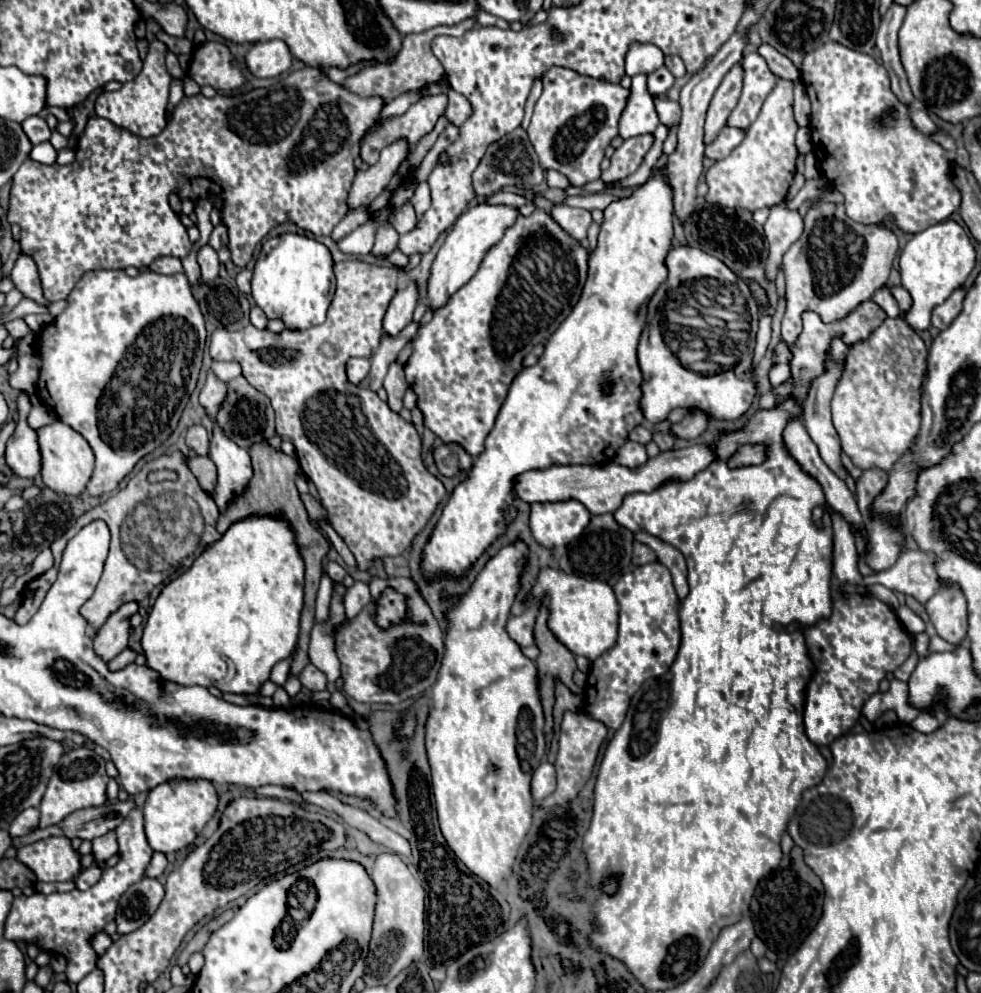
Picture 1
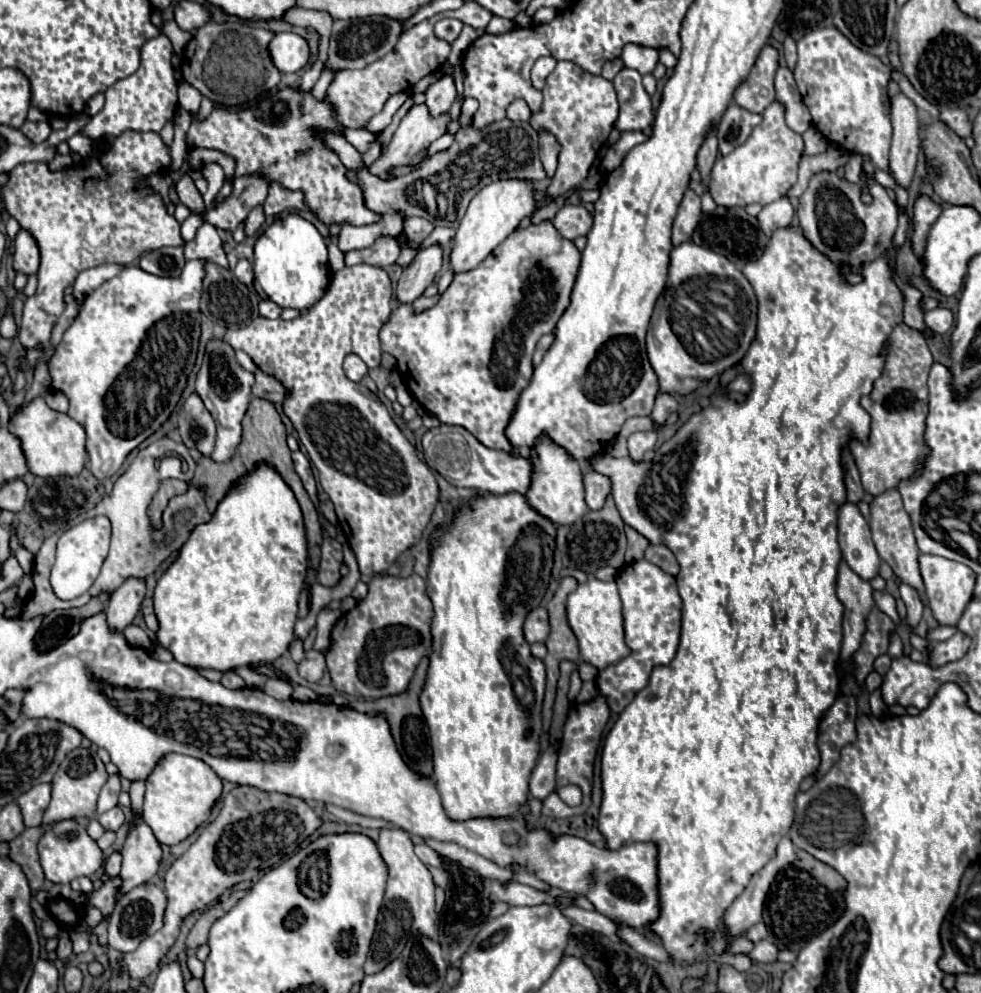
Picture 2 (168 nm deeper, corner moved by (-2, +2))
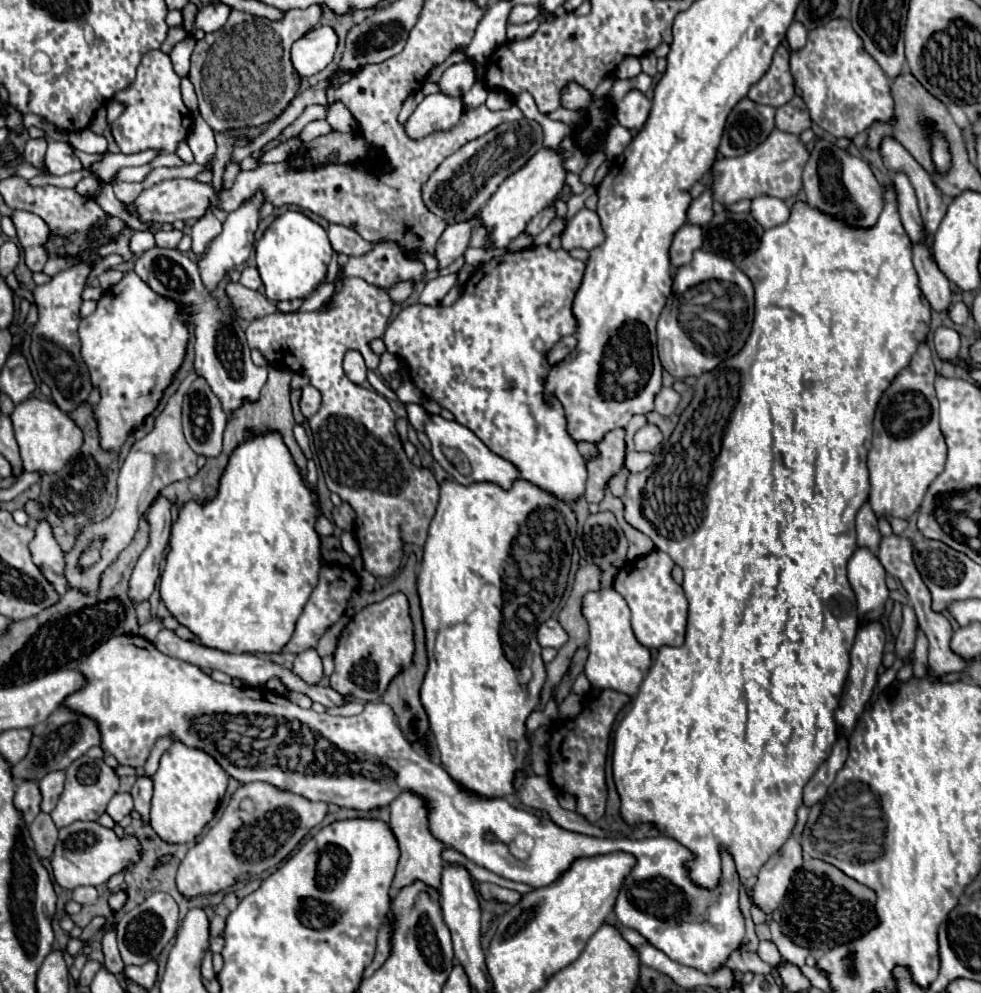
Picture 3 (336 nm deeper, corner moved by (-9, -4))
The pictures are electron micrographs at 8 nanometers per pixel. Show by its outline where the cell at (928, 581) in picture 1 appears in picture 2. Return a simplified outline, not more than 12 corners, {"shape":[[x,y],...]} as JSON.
{"shape":[[901,583],[901,599],[907,607],[907,625],[915,629],[923,605],[909,585]]}

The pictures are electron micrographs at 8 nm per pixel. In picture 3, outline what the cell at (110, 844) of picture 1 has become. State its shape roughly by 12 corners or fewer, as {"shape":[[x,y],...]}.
{"shape":[[116,793],[108,813],[116,823],[132,813],[132,797]]}

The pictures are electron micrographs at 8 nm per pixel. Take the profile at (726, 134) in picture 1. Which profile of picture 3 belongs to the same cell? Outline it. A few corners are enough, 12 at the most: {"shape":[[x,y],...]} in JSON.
{"shape":[[742,99],[728,115],[724,157],[758,147],[774,129],[774,109]]}

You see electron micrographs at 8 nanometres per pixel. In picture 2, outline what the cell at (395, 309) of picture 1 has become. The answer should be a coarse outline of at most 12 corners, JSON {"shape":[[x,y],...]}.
{"shape":[[439,243],[423,247],[397,283],[399,303],[413,303],[443,263]]}

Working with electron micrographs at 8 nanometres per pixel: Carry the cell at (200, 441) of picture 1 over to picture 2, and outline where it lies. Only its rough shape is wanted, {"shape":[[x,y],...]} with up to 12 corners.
{"shape":[[191,393],[177,417],[185,447],[211,455],[215,421]]}

